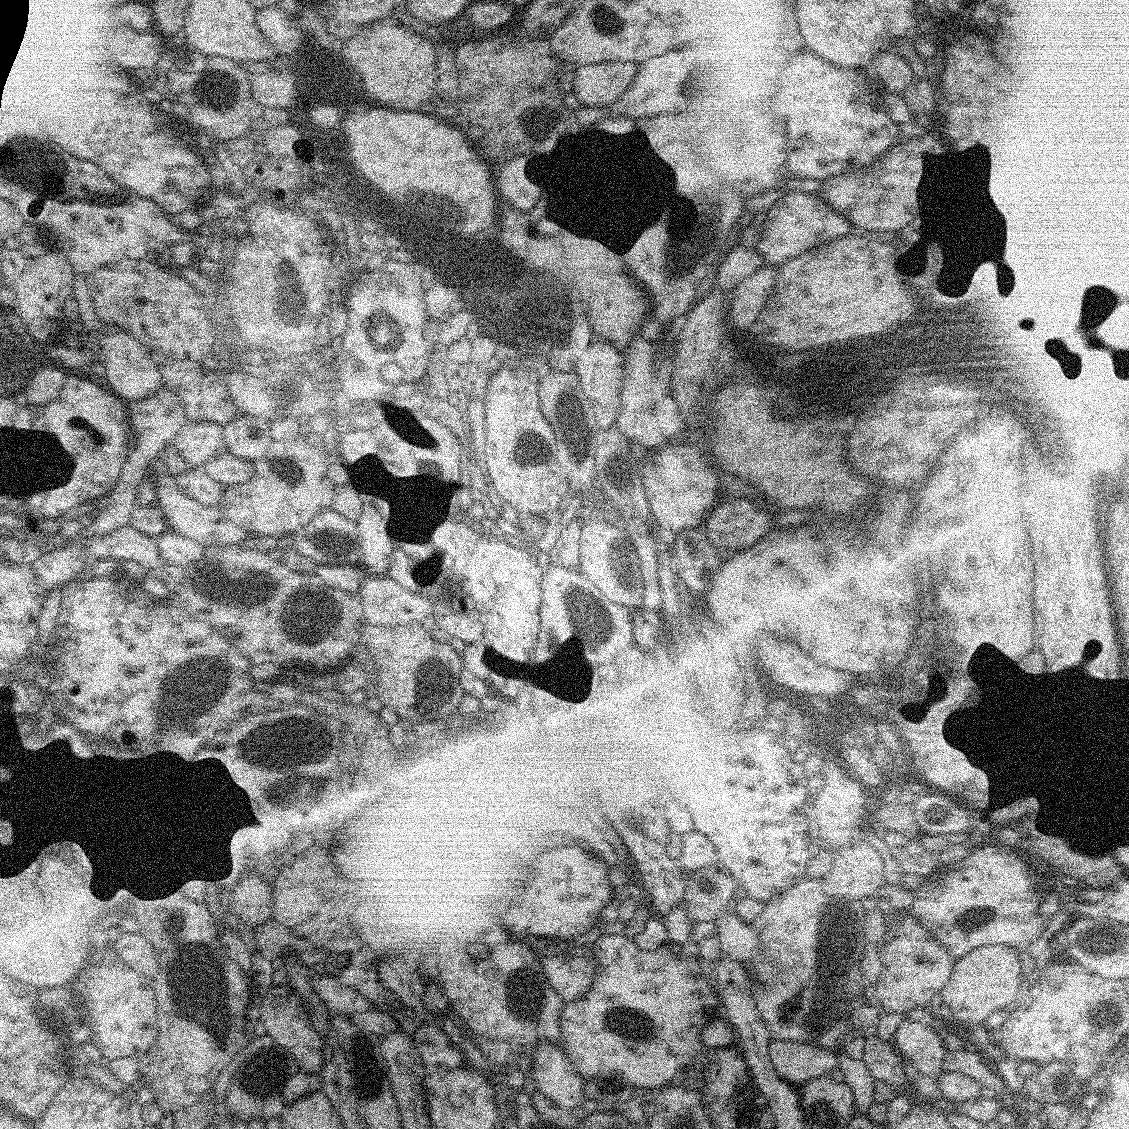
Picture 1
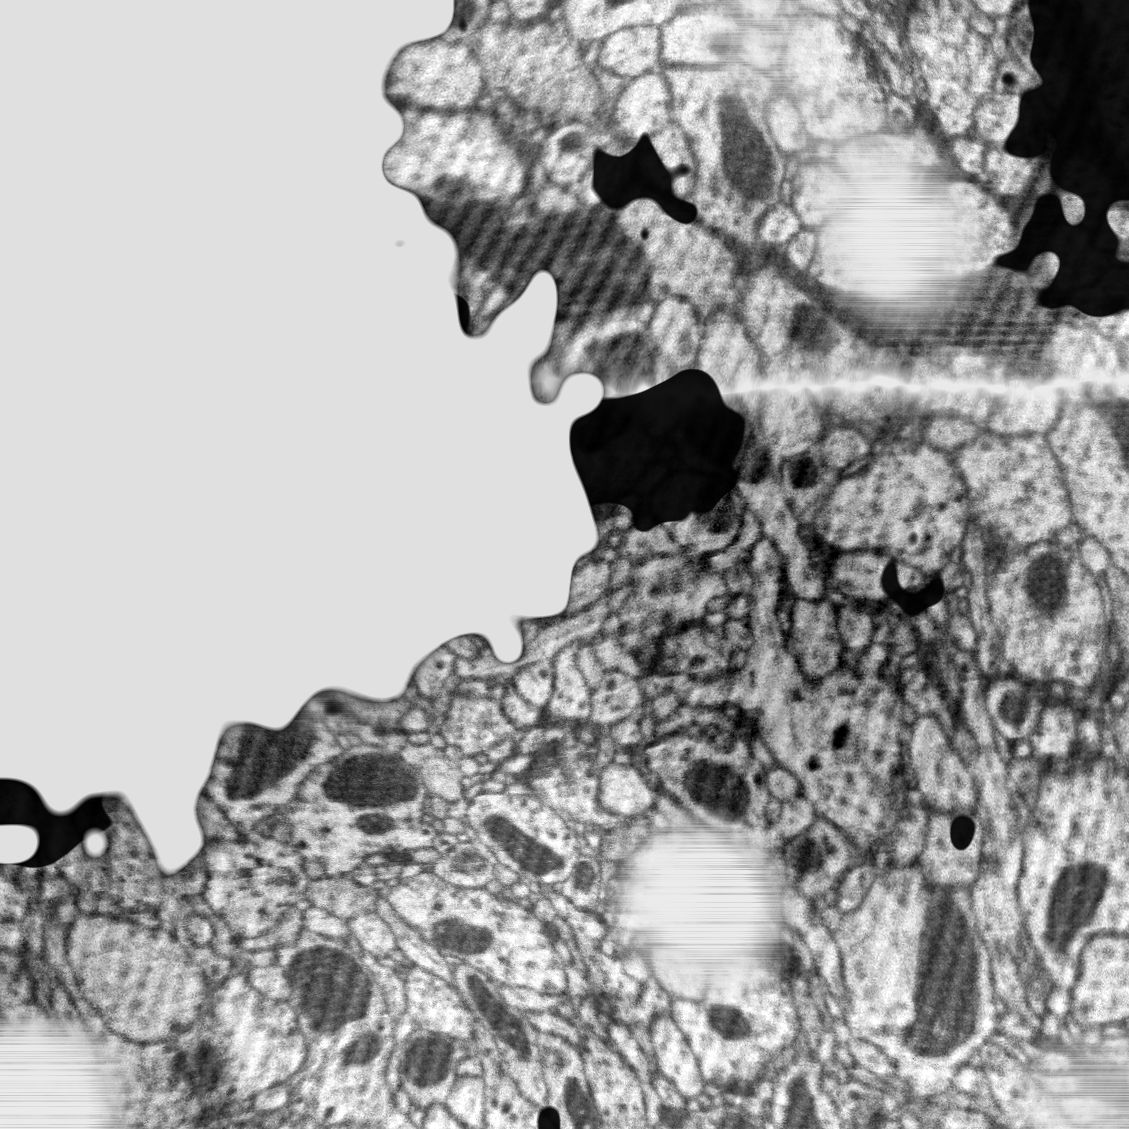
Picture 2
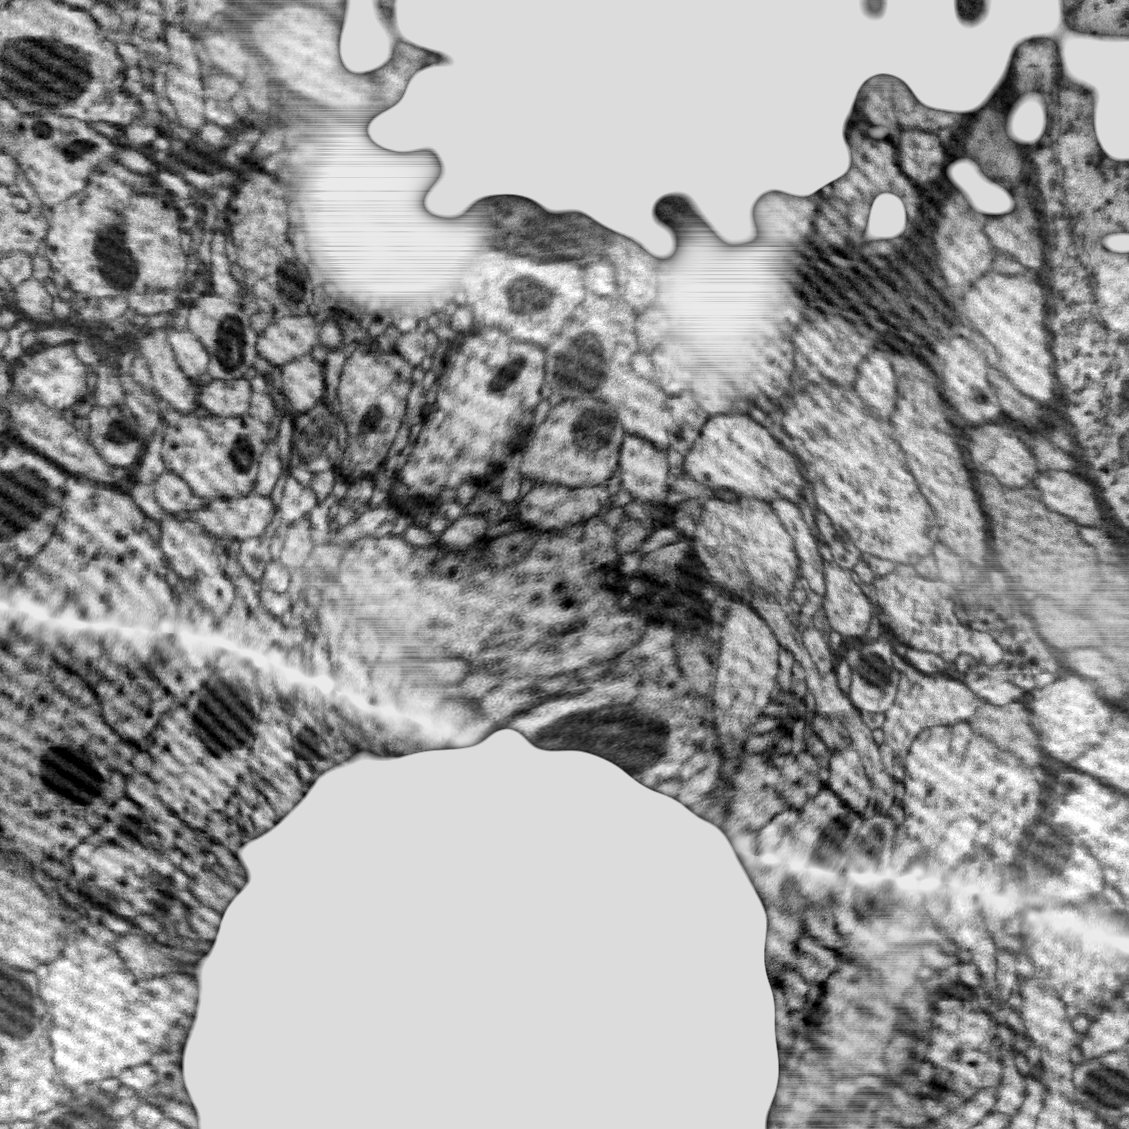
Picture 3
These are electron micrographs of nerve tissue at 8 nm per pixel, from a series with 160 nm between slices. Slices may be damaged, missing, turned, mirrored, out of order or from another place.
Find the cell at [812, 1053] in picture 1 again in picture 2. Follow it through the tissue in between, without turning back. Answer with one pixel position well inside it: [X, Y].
[868, 1055]

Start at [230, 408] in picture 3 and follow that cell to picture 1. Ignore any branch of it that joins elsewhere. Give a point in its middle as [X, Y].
[228, 470]

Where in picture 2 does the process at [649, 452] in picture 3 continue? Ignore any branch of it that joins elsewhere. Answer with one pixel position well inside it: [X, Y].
[841, 737]

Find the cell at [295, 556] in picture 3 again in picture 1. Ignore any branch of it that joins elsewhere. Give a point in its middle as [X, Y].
[375, 535]

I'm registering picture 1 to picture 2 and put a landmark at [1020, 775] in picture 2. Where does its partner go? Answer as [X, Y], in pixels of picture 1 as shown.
[930, 850]

